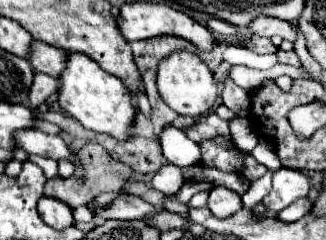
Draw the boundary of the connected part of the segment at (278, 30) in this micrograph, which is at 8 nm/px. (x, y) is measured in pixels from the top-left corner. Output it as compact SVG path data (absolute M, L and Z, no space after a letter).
M260 16L256 18L248 30L256 36L266 36L266 38L272 38L272 36L282 36L284 40L290 40L294 42L296 36L298 36L298 30L292 28L290 22L284 22L284 20L278 20L278 18L266 18L266 16Z

